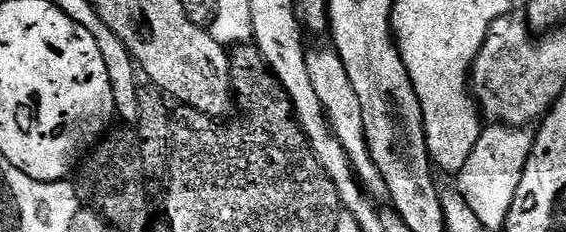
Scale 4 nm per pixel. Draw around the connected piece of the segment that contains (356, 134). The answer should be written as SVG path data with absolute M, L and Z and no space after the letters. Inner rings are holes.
M332 48L317 49L307 56L307 71L311 74L311 83L319 94L319 103L323 103L333 135L343 143L343 151L347 151L349 161L365 191L375 199L388 198L387 179L375 167L375 159L371 159L371 151L367 143L367 135L363 127L363 107L359 107L359 95L355 95L355 87L351 84L351 75L347 75L347 67L343 59Z

